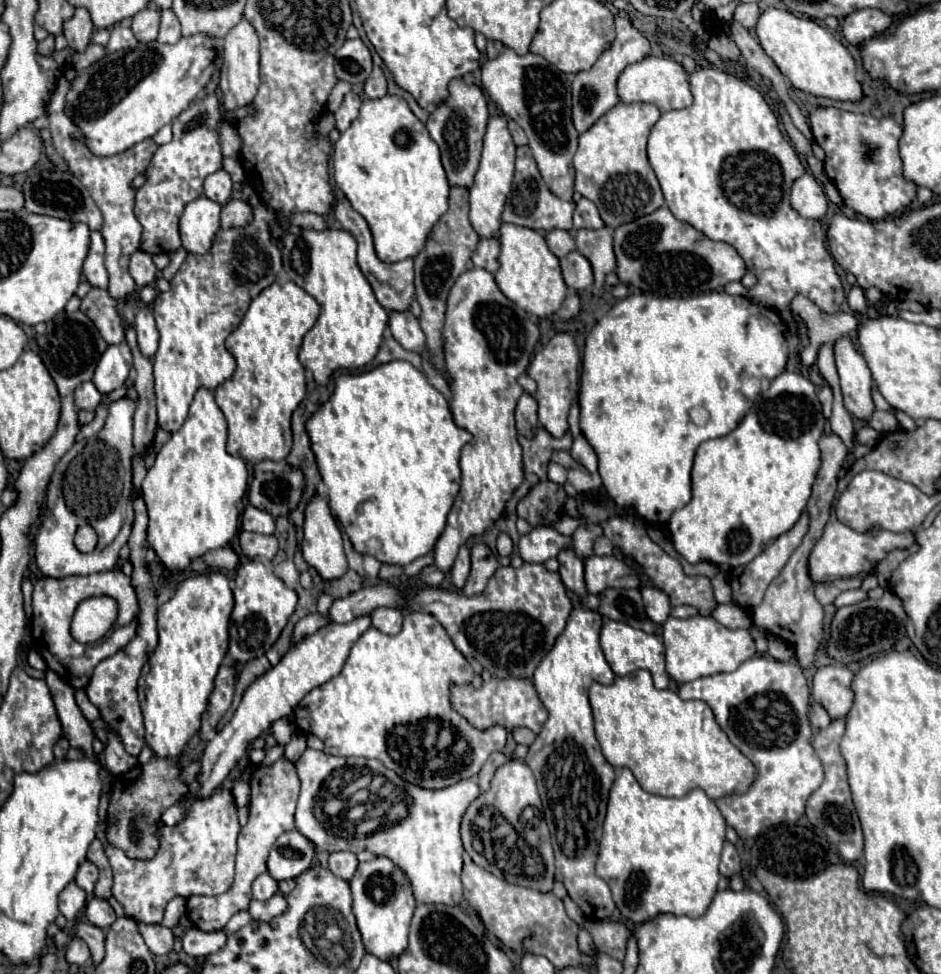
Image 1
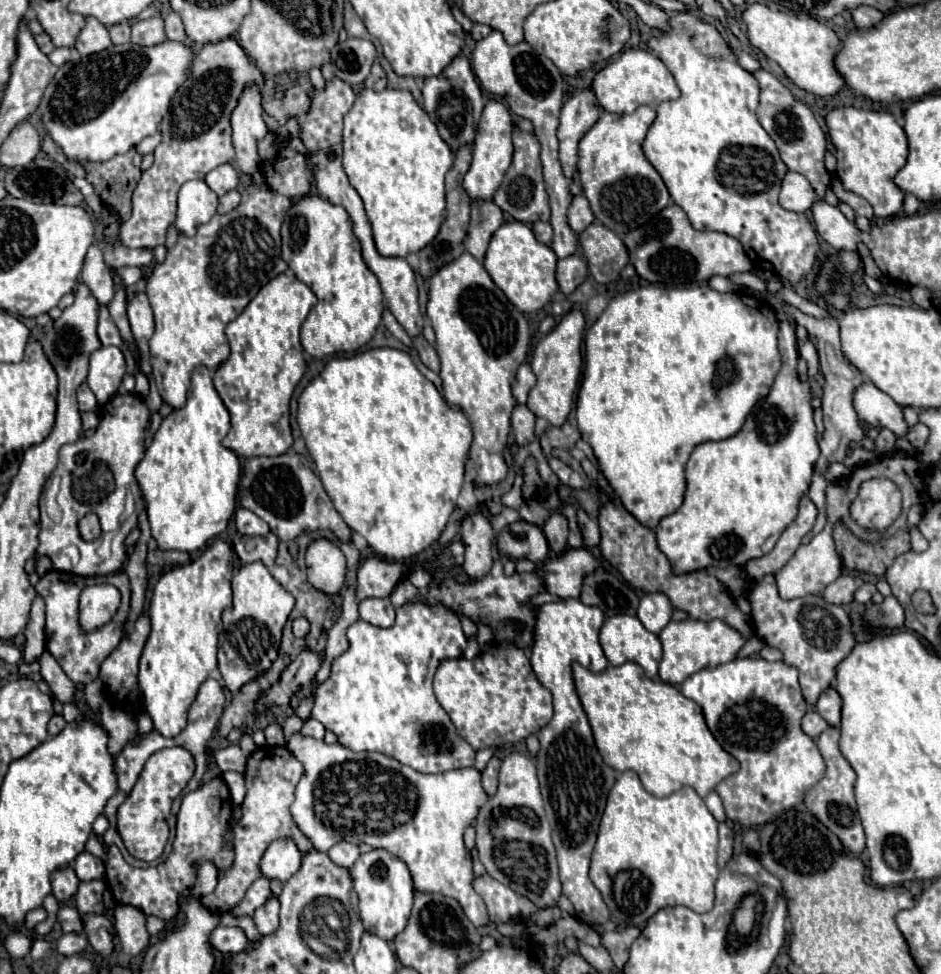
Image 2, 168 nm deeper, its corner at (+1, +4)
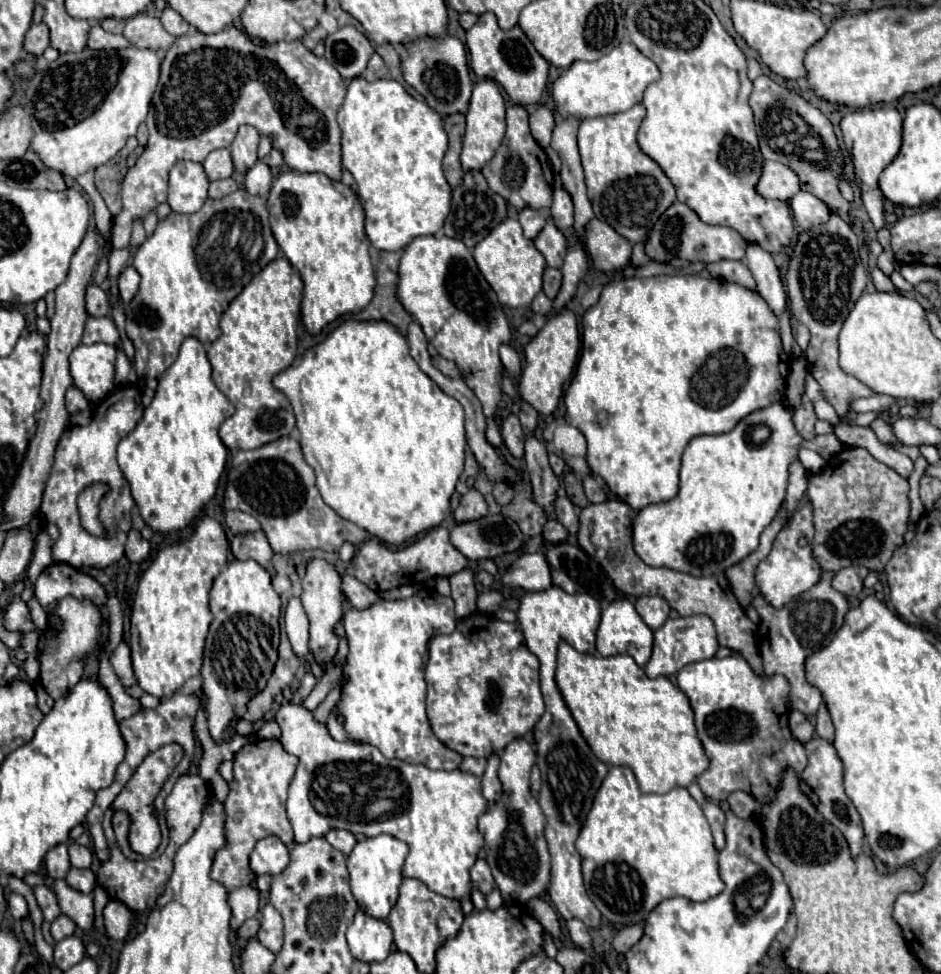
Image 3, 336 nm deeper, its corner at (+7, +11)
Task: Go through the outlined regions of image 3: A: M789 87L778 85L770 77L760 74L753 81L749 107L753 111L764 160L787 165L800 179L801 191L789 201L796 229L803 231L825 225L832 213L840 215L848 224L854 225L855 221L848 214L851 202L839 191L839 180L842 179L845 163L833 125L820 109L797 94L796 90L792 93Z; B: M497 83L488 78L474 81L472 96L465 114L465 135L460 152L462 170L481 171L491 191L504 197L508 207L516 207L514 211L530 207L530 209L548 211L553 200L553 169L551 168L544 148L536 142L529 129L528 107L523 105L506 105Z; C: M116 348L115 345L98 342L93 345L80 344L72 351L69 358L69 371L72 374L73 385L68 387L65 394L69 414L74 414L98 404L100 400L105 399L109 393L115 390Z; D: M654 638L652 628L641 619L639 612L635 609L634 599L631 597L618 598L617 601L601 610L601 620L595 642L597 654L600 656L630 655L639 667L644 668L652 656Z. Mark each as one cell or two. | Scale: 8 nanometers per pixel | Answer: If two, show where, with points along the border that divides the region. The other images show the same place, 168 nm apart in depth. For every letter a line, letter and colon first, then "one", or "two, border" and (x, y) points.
A: two, border (801, 190), (807, 190), (815, 194), (832, 212)
B: two, border (508, 105), (504, 112), (506, 128), (503, 139), (492, 158), (481, 170)
C: two, border (73, 384), (87, 398), (90, 406)
D: one

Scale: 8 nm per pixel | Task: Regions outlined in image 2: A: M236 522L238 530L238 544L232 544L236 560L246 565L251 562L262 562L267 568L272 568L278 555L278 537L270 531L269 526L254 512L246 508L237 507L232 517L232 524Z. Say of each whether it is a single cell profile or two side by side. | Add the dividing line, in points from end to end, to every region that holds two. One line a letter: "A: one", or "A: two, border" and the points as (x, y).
A: two, border (270, 532), (264, 535), (241, 534), (238, 536)

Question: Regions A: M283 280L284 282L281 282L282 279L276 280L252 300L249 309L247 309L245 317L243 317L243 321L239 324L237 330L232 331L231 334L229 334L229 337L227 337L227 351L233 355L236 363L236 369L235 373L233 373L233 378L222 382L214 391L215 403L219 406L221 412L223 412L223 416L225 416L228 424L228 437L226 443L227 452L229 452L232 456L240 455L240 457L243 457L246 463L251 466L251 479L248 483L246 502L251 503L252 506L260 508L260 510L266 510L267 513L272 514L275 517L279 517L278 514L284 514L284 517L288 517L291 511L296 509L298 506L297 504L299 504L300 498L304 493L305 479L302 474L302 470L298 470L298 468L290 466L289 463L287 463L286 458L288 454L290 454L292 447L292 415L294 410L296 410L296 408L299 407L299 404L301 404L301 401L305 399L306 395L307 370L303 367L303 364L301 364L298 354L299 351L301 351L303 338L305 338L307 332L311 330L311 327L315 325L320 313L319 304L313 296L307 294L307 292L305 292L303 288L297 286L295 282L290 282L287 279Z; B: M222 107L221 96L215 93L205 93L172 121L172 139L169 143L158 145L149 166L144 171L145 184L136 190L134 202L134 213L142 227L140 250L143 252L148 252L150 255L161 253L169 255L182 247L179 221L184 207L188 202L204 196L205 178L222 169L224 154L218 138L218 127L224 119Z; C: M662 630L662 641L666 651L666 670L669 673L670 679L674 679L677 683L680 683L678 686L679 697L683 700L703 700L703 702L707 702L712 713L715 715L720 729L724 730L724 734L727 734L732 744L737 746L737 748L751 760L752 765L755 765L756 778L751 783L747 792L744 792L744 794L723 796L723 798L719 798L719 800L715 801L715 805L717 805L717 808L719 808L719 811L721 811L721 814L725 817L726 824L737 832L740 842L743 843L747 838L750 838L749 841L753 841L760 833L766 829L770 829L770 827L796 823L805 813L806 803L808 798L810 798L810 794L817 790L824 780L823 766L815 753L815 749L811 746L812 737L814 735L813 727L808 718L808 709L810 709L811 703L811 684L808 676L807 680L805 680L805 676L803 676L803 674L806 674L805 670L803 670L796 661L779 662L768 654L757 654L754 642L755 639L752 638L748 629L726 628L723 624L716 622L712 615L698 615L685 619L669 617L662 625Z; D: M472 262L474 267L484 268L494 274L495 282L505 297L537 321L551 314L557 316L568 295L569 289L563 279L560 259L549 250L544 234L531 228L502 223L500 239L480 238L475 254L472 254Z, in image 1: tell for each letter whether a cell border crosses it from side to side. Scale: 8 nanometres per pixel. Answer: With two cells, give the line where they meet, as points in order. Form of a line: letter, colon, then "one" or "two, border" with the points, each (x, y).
A: two, border (285, 459), (276, 461), (263, 459), (251, 466)
B: one
C: two, border (757, 654), (749, 657), (733, 670), (703, 675), (680, 684)
D: two, border (500, 239), (499, 266), (494, 275)

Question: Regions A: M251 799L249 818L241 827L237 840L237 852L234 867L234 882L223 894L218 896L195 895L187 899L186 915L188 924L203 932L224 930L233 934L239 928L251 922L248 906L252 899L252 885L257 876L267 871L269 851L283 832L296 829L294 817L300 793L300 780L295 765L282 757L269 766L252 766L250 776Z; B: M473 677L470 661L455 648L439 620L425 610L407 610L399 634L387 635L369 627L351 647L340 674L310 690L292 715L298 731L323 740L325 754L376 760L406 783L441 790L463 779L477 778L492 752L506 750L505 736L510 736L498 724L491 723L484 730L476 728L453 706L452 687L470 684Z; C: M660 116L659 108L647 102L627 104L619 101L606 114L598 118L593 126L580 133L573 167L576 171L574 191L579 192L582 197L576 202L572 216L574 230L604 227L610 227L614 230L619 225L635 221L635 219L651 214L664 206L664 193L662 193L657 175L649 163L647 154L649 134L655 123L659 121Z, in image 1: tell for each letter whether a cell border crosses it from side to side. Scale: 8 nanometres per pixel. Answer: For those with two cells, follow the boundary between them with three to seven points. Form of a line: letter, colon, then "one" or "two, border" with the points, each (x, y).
A: two, border (247, 910), (241, 909), (236, 912), (226, 922), (224, 929)
B: one
C: two, border (582, 197), (586, 197), (594, 204), (598, 210), (599, 217), (606, 226)

